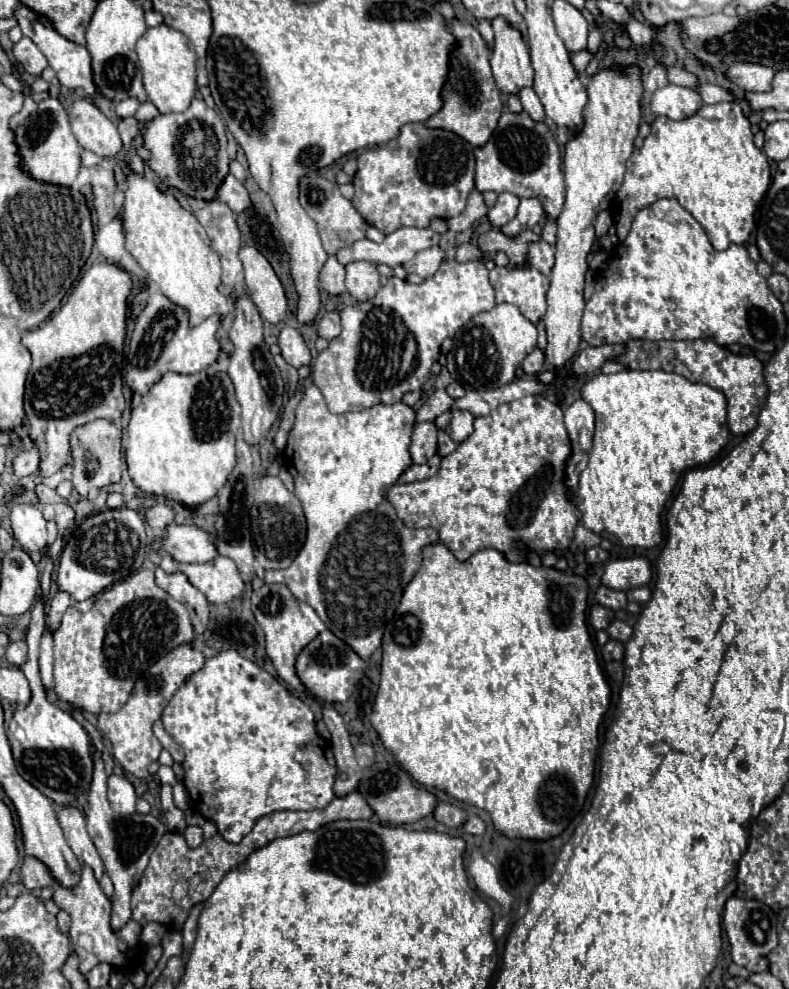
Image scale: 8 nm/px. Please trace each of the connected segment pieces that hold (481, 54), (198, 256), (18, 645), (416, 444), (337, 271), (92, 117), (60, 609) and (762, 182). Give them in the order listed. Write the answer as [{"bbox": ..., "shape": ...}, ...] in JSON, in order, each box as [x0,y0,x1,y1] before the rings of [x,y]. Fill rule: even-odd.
[{"bbox":[424,21,504,147],"shape":[[[450,21],[448,23],[450,33],[454,33],[458,45],[454,53],[450,55],[450,75],[444,85],[442,97],[444,107],[432,115],[424,125],[446,129],[452,133],[458,133],[462,139],[466,139],[474,147],[486,145],[492,131],[498,125],[498,119],[502,115],[504,105],[502,95],[498,95],[498,87],[490,69],[490,51],[486,41],[480,37],[480,33],[466,21]]]},{"bbox":[118,159,234,353],"shape":[[[118,159],[120,169],[126,175],[126,201],[124,201],[124,233],[126,251],[138,261],[146,271],[148,279],[158,285],[158,289],[176,305],[188,309],[190,325],[202,323],[206,317],[220,313],[224,315],[222,329],[218,331],[218,341],[226,353],[232,353],[228,341],[228,329],[234,321],[234,299],[220,295],[220,257],[214,253],[204,227],[198,223],[192,211],[184,209],[180,201],[162,189],[154,179],[146,179],[130,169],[126,159]]]},{"bbox":[6,639,28,667],"shape":[[[22,639],[22,641],[12,641],[12,643],[8,645],[8,649],[6,649],[6,659],[8,659],[8,663],[12,663],[12,665],[16,665],[16,667],[20,667],[20,665],[26,663],[26,655],[28,655],[28,645],[26,645],[24,639]]]},{"bbox":[410,421,438,463],"shape":[[[422,421],[414,427],[410,455],[414,463],[426,463],[432,455],[438,453],[438,427],[434,421]]]},{"bbox":[320,255,346,295],"shape":[[[334,255],[328,257],[328,261],[324,263],[322,271],[320,271],[320,287],[326,289],[330,295],[342,295],[346,293],[346,285],[344,285],[344,265],[338,263],[338,259]]]},{"bbox":[68,99,122,157],"shape":[[[78,99],[72,103],[68,113],[72,133],[84,149],[100,157],[116,157],[122,151],[122,139],[116,125],[100,113],[94,103]]]},{"bbox":[46,591,72,631],"shape":[[[58,591],[54,595],[54,599],[50,601],[50,607],[48,607],[48,617],[46,617],[46,627],[50,631],[54,631],[58,625],[60,625],[60,619],[64,615],[64,611],[72,605],[72,597],[68,593],[62,593]]]},{"bbox":[612,103,770,251],"shape":[[[738,103],[702,105],[698,113],[682,121],[656,117],[656,121],[652,123],[650,135],[644,139],[644,145],[640,149],[634,149],[632,157],[626,163],[624,185],[620,187],[616,195],[616,205],[612,207],[618,239],[620,241],[626,239],[638,211],[642,211],[644,207],[650,207],[658,199],[674,197],[704,227],[716,251],[724,251],[732,243],[742,245],[748,241],[754,229],[754,213],[762,202],[770,183],[770,163],[766,155],[752,143],[750,121]]]}]

